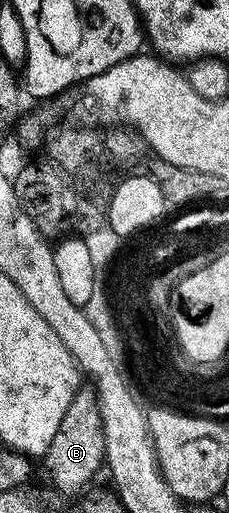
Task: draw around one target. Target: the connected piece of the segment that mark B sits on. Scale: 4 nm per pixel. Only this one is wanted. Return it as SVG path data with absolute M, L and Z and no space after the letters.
M82 386L75 393L71 405L67 405L67 413L63 413L63 421L59 421L59 429L55 429L55 437L51 437L51 445L43 456L43 463L49 470L49 479L53 487L63 494L69 495L72 491L81 491L97 475L97 470L102 470L105 463L105 438L103 437L103 421L101 408L97 406L97 393L92 386Z

